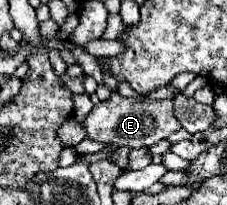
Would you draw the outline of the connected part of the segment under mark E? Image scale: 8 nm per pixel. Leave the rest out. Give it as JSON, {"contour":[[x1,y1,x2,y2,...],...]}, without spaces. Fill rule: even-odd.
{"contour":[[113,92,109,100,99,102,83,120,87,140,107,144,111,148,139,148,153,146,159,140,181,130,181,122,173,114,173,100,137,100,123,98,119,92]]}

